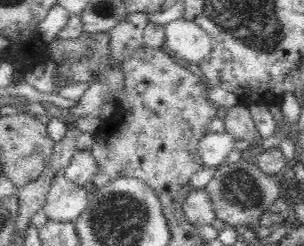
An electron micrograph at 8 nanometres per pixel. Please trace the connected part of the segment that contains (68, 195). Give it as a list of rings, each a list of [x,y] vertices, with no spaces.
[[[59,172],[52,181],[43,211],[48,220],[75,223],[89,202],[89,192]]]

